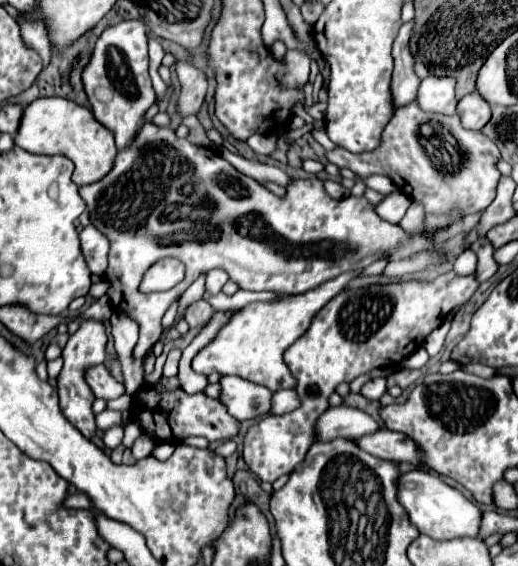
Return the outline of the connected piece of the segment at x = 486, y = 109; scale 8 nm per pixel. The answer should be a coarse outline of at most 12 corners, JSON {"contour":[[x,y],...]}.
{"contour":[[478,92],[458,102],[466,128],[482,130],[490,122],[490,104]]}

